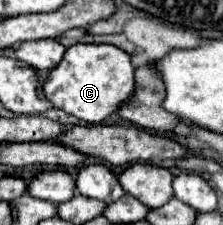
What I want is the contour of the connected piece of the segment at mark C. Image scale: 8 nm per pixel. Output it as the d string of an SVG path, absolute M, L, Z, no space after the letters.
M76 43L68 47L62 61L48 71L42 89L54 109L86 123L102 123L108 115L116 113L118 105L134 95L134 67L130 55L114 45Z

